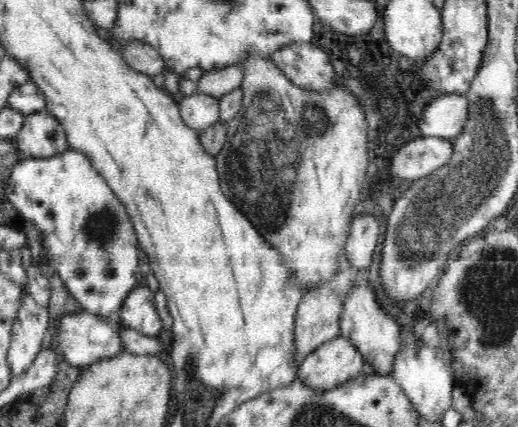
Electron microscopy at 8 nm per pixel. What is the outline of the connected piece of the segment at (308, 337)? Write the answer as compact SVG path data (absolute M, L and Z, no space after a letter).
M346 264L329 282L320 283L317 287L305 291L297 308L294 325L295 364L298 367L312 352L315 352L318 346L341 334L339 330L339 313L340 308L343 306L343 294L347 292L351 280L362 273L355 266Z

